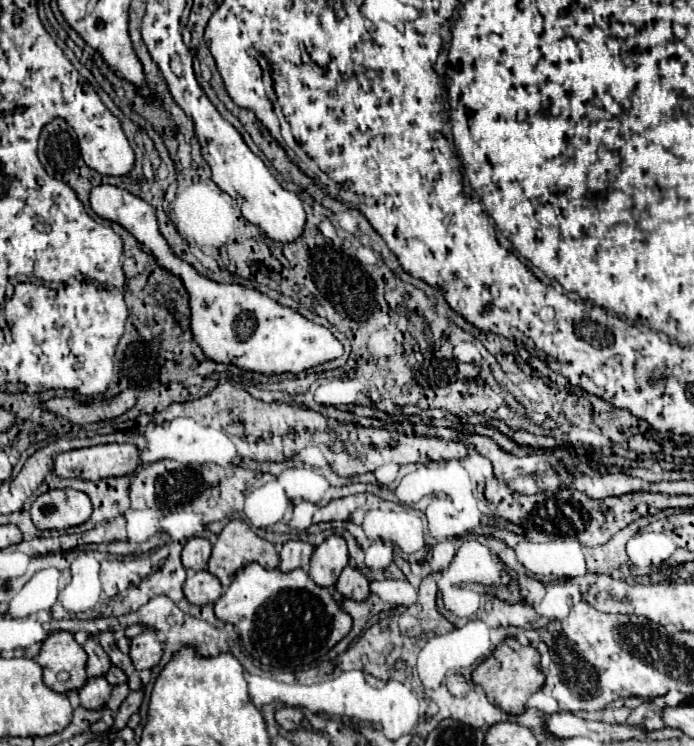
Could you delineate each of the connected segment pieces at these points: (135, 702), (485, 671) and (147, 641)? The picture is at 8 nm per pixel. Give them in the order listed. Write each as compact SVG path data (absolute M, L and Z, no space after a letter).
M142 690L130 692L128 698L126 698L126 700L122 702L122 706L118 708L116 716L114 716L114 726L112 726L112 730L122 730L122 728L126 728L130 716L140 708L140 702L142 702Z
M504 638L496 652L486 658L474 672L472 682L482 686L488 700L498 704L508 714L522 714L526 710L526 700L544 684L544 670L540 666L540 654L530 644L520 644L516 638Z
M146 628L142 634L130 642L130 658L136 670L150 670L162 660L162 642L158 640L152 628Z

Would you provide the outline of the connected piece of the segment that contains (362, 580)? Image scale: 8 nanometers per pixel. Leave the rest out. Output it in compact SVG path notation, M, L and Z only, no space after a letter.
M346 566L336 582L336 590L342 592L344 598L360 602L370 594L370 582L356 566Z

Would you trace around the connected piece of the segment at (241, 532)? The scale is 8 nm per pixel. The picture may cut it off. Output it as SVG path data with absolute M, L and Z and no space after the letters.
M230 520L224 530L218 534L218 542L212 546L212 556L210 556L210 564L208 564L208 570L220 578L222 582L222 588L226 590L230 586L230 582L234 580L234 574L252 564L252 562L258 562L262 568L276 568L280 564L280 556L274 548L272 542L260 538L256 532L252 532L252 528L244 522L244 520Z

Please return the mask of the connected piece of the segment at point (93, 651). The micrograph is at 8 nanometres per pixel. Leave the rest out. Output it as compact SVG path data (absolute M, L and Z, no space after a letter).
M88 638L84 644L82 644L84 652L88 654L88 662L86 662L86 674L92 678L92 676L104 676L104 672L108 672L110 668L110 660L106 656L106 652L102 650L102 646L94 640L94 638Z

